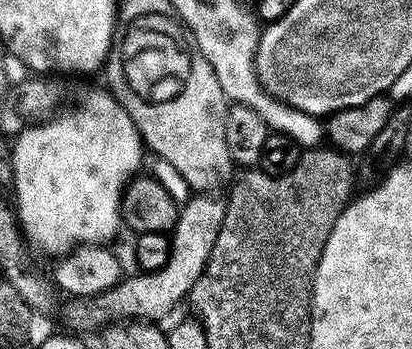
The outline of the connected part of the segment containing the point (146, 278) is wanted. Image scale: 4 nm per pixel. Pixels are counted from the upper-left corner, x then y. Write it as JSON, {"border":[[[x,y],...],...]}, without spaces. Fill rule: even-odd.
{"border":[[[207,192],[188,197],[187,201],[182,203],[174,230],[169,234],[171,255],[165,268],[124,277],[123,281],[113,288],[94,294],[91,298],[67,300],[63,306],[63,322],[68,327],[64,327],[71,332],[99,332],[104,326],[124,320],[158,323],[158,318],[165,317],[182,298],[184,301],[190,295],[193,284],[197,284],[209,260],[209,252],[213,252],[213,244],[217,244],[217,232],[221,232],[226,211],[227,207],[222,197],[212,196]]]}

